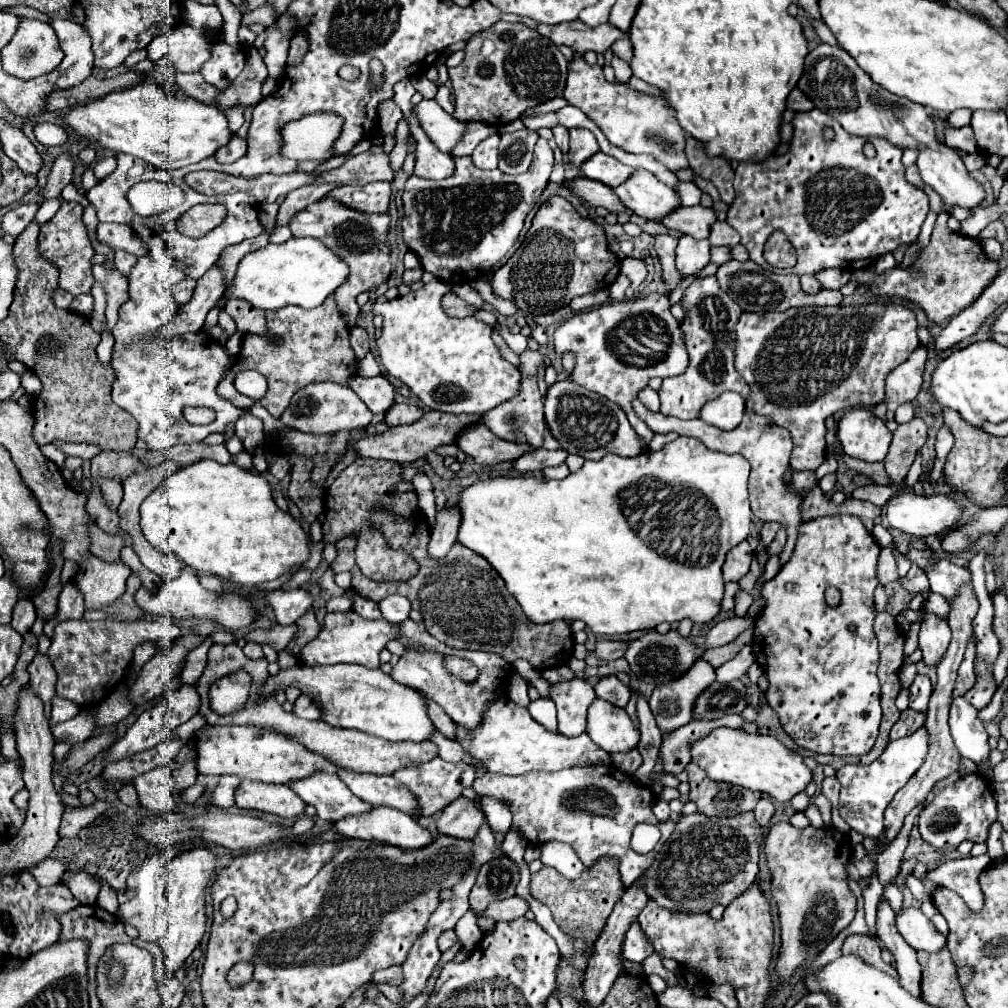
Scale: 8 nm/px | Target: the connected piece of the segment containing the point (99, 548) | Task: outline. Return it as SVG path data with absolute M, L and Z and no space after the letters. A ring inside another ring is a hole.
M93 522L89 524L89 532L93 538L91 552L103 562L119 562L119 550L123 548L123 536L113 536L97 528Z

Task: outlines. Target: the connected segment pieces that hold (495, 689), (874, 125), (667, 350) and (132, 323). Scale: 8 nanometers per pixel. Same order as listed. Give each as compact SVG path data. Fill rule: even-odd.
M411 618L405 620L401 624L401 632L403 632L403 642L409 646L411 642L419 642L423 644L427 650L425 654L417 654L417 650L409 648L405 656L399 658L399 664L393 668L393 680L397 680L399 684L405 684L405 686L411 686L419 692L423 692L429 700L437 702L445 714L461 728L465 730L475 730L477 726L481 726L483 722L483 716L485 716L485 710L495 702L499 700L505 692L499 692L499 690L505 690L507 684L509 684L509 678L513 674L513 666L501 658L499 654L491 654L491 652L481 652L481 650L453 650L449 648L447 644L439 642L437 638L433 638L427 630L425 630L425 624L423 622L413 622ZM445 656L461 656L461 658L467 658L467 660L473 660L479 668L479 680L473 682L473 684L467 684L467 682L459 682L457 676L449 674L445 670L445 664L443 664L443 658Z
M819 44L811 50L805 58L805 74L797 84L819 110L833 116L849 134L857 136L883 136L889 138L893 144L903 148L919 148L917 166L925 184L929 184L941 198L943 198L943 212L951 214L953 208L977 208L985 200L983 186L973 180L953 148L937 142L935 124L927 116L925 108L909 102L901 96L891 94L889 90L877 86L871 76L859 68L853 56L845 50L829 44Z
M647 294L635 300L603 304L589 312L575 314L553 334L557 356L563 356L563 352L575 354L575 370L571 380L585 390L615 402L627 414L633 430L645 442L653 438L653 432L633 412L631 400L653 376L679 376L689 366L689 356L679 328L681 324L671 316L669 308L669 298L665 294Z
M143 256L137 260L129 274L129 300L121 306L119 310L119 320L111 328L115 336L115 348L113 348L113 368L117 374L117 380L113 384L113 402L121 408L125 408L139 424L137 438L143 440L149 450L169 450L175 444L191 444L191 442L201 442L205 440L211 432L225 432L225 426L237 420L237 414L243 410L233 406L229 400L221 398L217 394L217 384L223 380L225 372L233 366L229 354L225 352L225 346L215 342L207 332L191 332L177 336L169 342L155 338L157 330L169 322L175 312L177 312L177 302L173 300L171 292L159 282L153 262L149 256ZM185 406L203 406L215 410L215 420L207 426L193 426L183 418L183 408Z

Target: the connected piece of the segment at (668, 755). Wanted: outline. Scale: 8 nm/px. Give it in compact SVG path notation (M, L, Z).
M725 716L719 720L711 720L711 722L699 722L699 720L691 720L689 724L681 726L679 730L675 730L673 734L669 734L669 738L663 738L661 744L661 754L663 754L663 768L669 774L679 774L687 762L691 762L691 746L705 738L711 730L727 726L727 728L739 728L745 720L741 716Z

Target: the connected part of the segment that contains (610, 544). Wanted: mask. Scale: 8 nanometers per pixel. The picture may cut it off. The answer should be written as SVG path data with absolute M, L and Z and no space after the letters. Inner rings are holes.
M679 436L677 440L669 442L663 450L651 452L647 450L645 454L637 458L621 458L615 454L607 454L601 462L587 460L581 470L569 474L565 480L547 480L543 476L517 476L517 478L489 478L483 482L477 482L469 488L463 490L459 498L461 506L461 526L459 526L459 536L457 540L467 546L469 550L481 554L487 558L487 562L499 572L499 576L505 580L507 590L517 598L521 604L523 612L527 618L535 624L545 624L553 620L583 620L587 628L595 634L605 634L605 636L623 636L639 630L655 630L661 622L679 622L689 618L697 626L705 626L711 620L715 620L721 612L721 600L723 600L723 576L721 576L721 566L725 562L727 552L747 540L751 534L751 508L749 508L749 494L747 494L747 478L749 478L751 464L739 454L723 454L709 450L703 442L697 438L689 436ZM659 476L683 476L683 484L669 486L663 478Z

